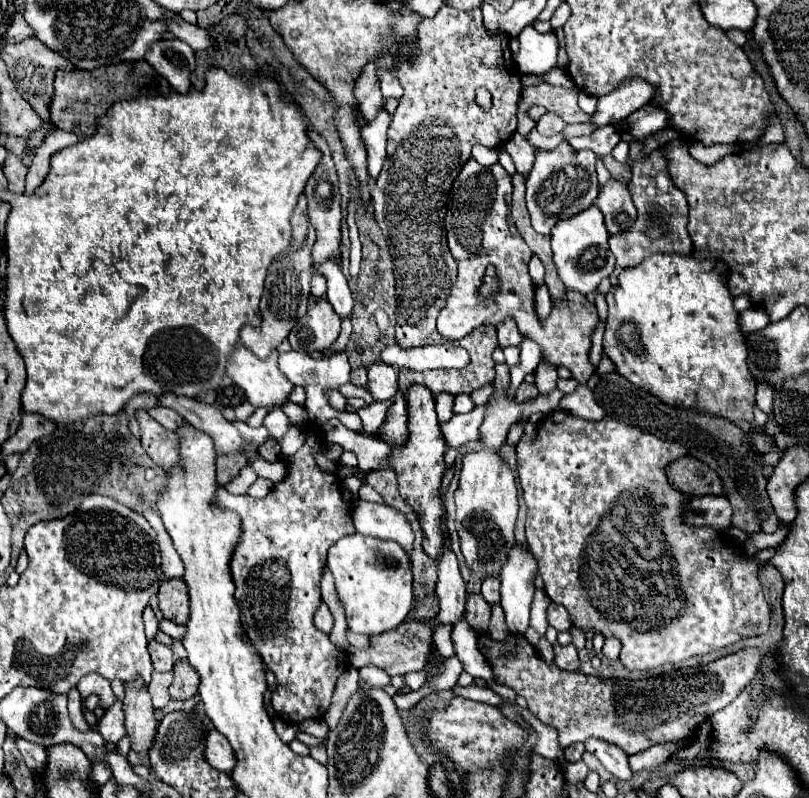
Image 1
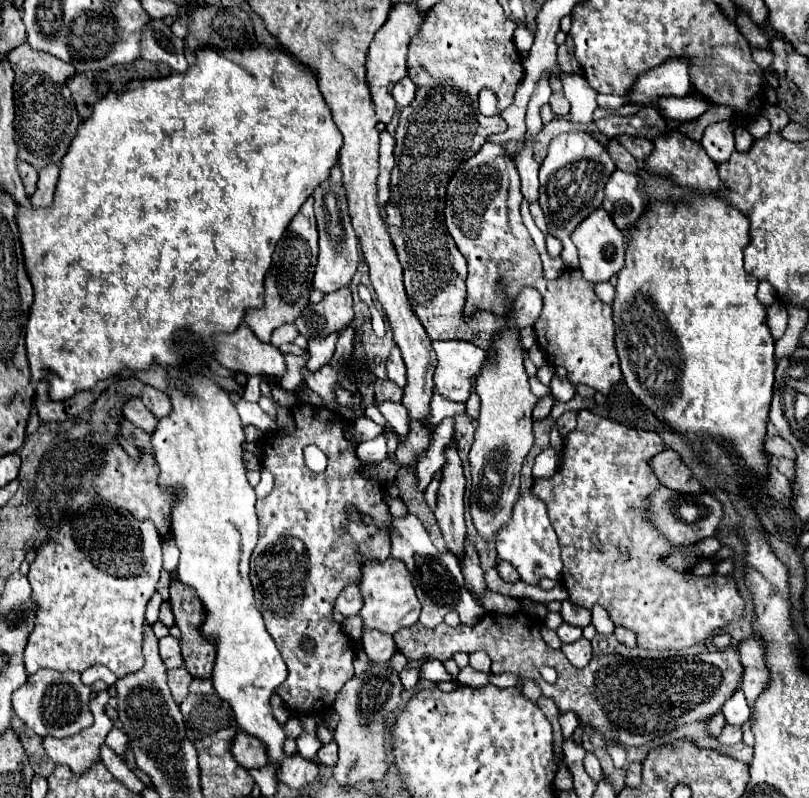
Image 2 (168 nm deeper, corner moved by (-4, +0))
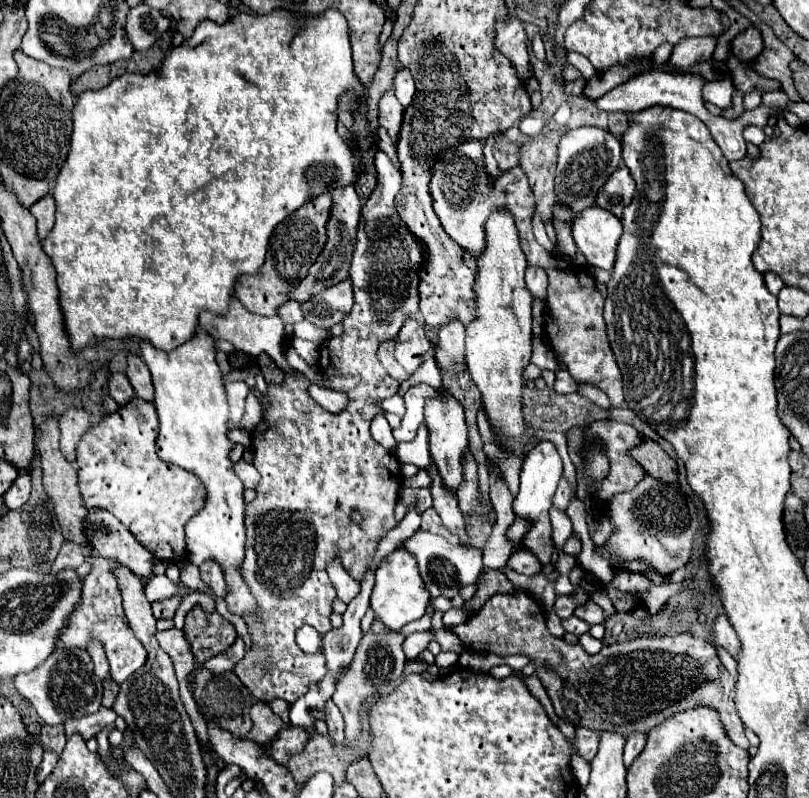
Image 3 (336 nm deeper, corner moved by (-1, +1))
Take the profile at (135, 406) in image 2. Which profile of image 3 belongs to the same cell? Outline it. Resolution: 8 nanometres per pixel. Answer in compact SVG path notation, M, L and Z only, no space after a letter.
M113 374L109 378L109 392L111 392L111 398L119 404L119 406L125 406L127 402L131 402L135 398L135 392L127 380L127 376L123 374Z

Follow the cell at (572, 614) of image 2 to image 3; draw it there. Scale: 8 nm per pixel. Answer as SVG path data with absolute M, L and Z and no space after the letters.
M593 602L577 606L573 614L579 616L581 620L585 620L585 622L591 624L591 626L593 626L593 624L603 624L603 622L605 622L605 618L603 618L603 610L601 610L597 604L593 604Z

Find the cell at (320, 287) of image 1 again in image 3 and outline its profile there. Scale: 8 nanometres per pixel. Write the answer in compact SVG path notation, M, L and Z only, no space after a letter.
M289 300L287 304L283 304L281 306L283 310L281 310L281 318L283 318L283 322L285 324L295 324L295 322L299 322L299 320L303 320L303 312L301 309L301 303L297 302L297 300Z

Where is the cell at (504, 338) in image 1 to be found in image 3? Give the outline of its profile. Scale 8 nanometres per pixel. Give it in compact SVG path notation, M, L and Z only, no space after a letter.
M537 266L527 268L525 286L535 300L545 300L547 298L547 274L541 268L537 268Z

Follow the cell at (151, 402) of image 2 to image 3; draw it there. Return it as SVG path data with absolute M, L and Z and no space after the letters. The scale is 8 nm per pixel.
M127 356L129 368L127 368L127 378L139 398L145 402L153 402L153 382L151 382L151 372L145 366L145 362L137 356Z

